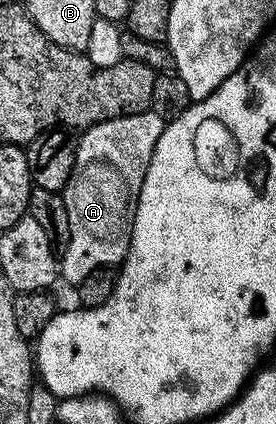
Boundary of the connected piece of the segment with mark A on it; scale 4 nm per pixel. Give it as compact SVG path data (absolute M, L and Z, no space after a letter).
M147 110L113 120L105 120L78 134L75 142L75 162L66 187L61 190L65 199L65 211L69 211L69 243L62 250L59 272L62 280L77 287L81 279L93 275L93 271L122 266L131 246L131 232L135 222L135 208L139 202L141 183L149 167L157 140L163 134L166 118Z

